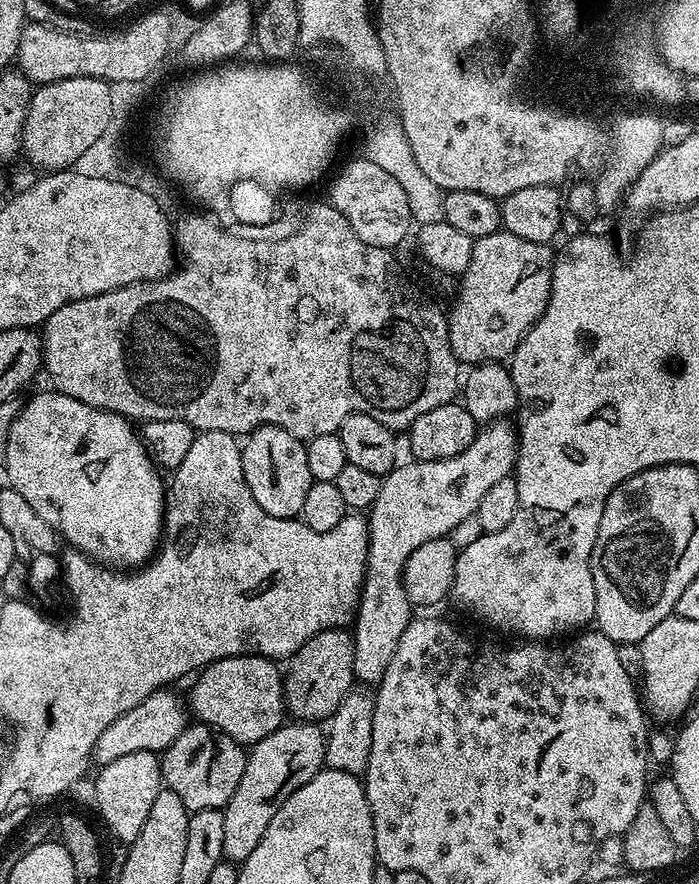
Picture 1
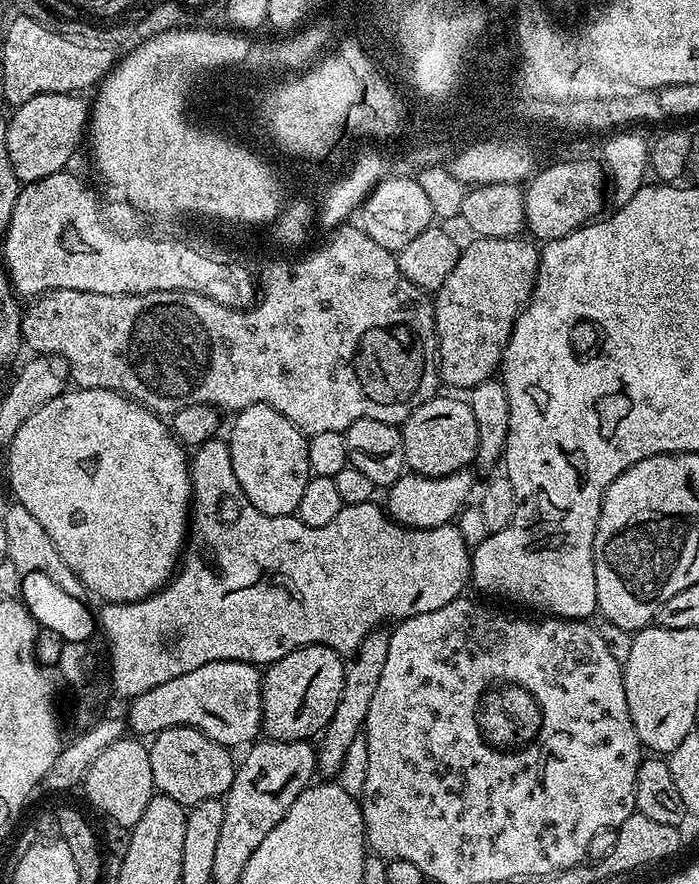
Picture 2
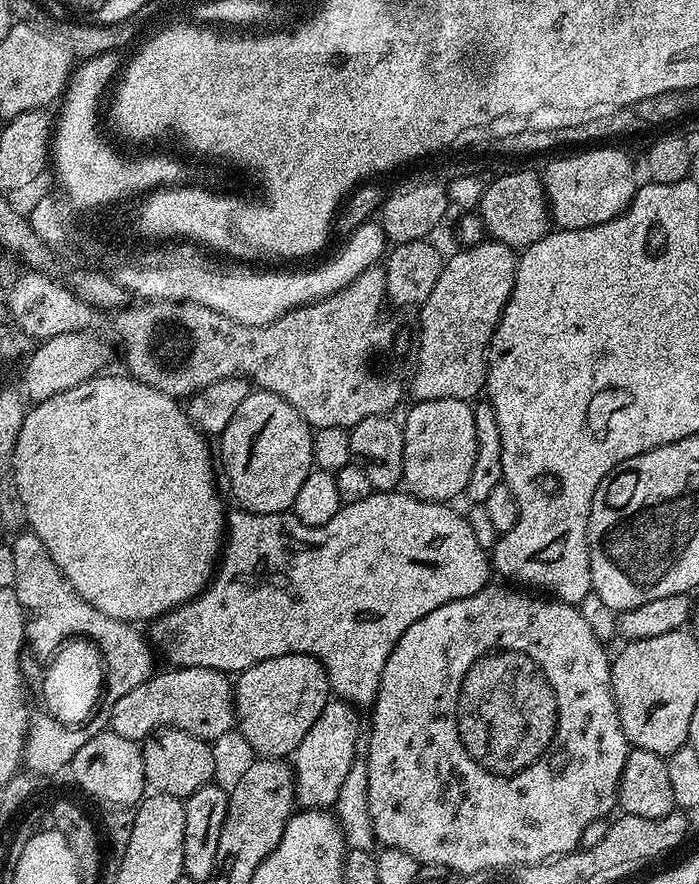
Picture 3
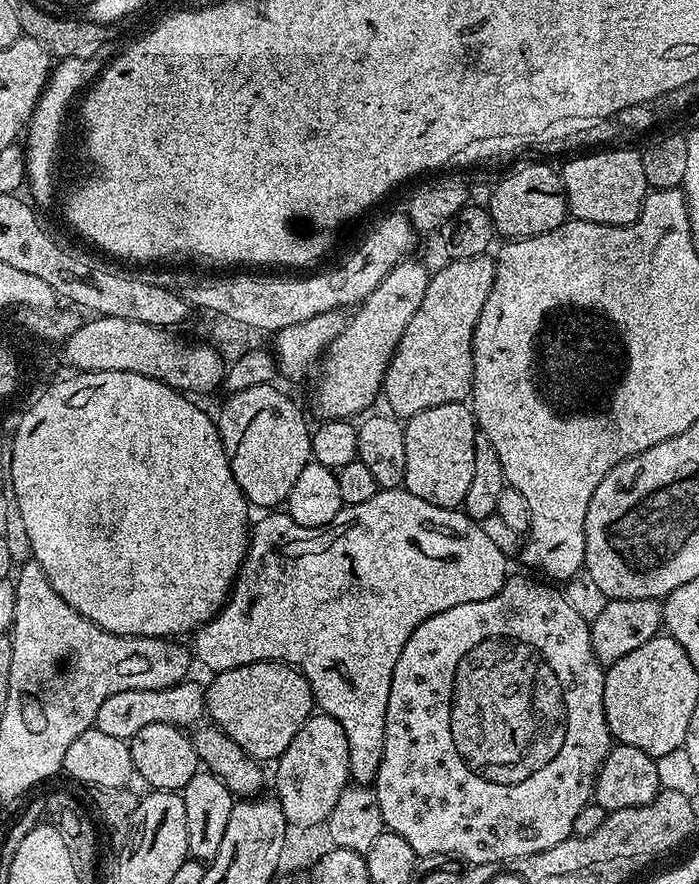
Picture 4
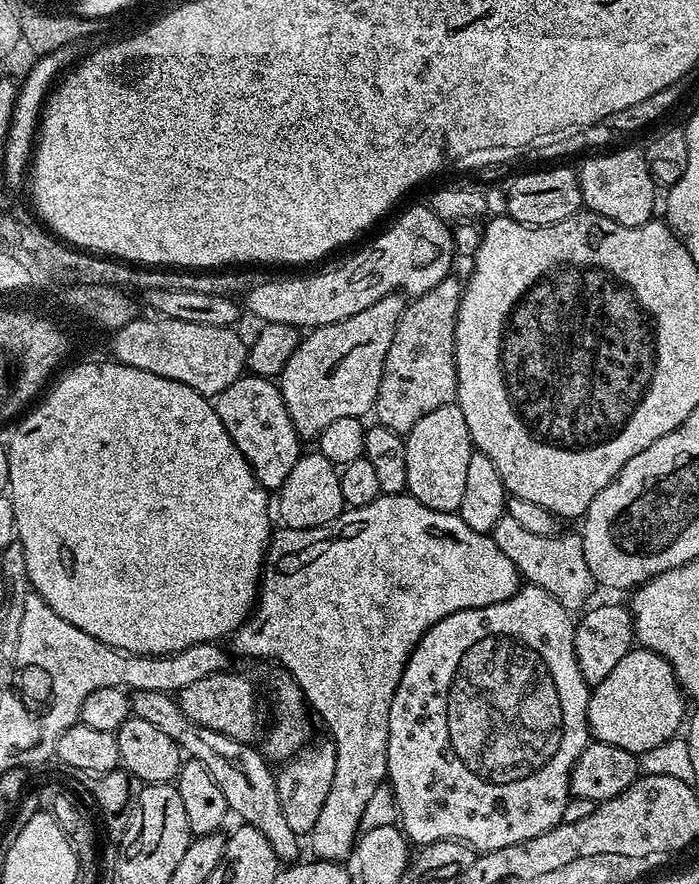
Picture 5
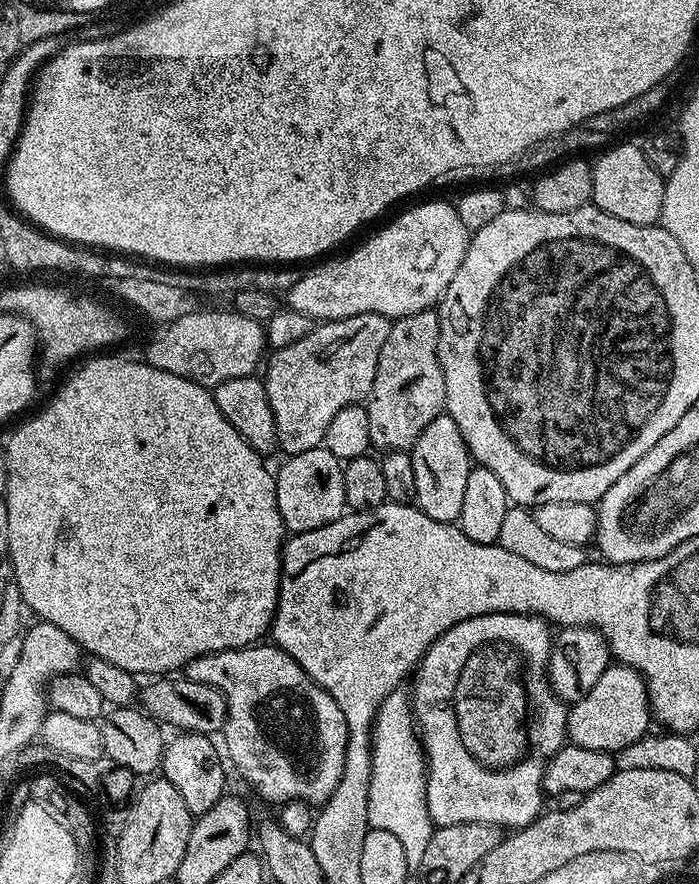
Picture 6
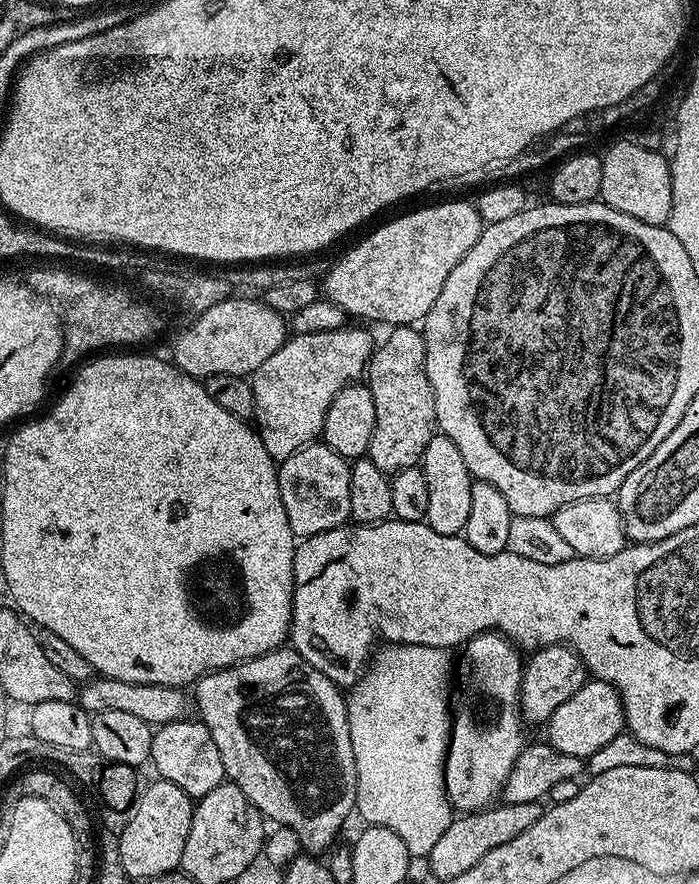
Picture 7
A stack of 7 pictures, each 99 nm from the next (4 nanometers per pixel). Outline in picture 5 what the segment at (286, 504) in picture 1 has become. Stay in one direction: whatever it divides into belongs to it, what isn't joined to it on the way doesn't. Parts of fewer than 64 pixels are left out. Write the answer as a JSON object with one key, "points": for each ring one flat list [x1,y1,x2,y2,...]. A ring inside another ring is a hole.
{"points":[[245,374,218,393,214,403,222,426,226,426,226,434,230,434,242,458,246,458,254,478,263,488,279,490,302,454,302,438,294,430,294,422,290,422,279,383,266,376]]}

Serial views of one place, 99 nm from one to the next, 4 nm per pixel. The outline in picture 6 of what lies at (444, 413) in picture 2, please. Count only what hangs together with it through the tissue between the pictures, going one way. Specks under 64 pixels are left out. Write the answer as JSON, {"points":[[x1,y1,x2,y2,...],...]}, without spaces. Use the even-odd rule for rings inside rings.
{"points":[[441,414,418,434,418,438,412,443,411,449,412,461,414,462,414,486,416,487,416,507,422,509,426,518,434,518,434,522,446,522,447,524,459,521,462,514,462,501,466,495,466,478,470,478,474,467,474,461,468,452,466,442,462,438,462,430,446,414]]}

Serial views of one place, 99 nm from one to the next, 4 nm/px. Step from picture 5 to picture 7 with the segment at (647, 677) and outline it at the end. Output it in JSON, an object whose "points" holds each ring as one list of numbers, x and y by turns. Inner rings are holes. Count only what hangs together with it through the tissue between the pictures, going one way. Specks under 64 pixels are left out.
{"points":[[595,678,585,679,583,686,574,690,574,695,566,698,566,702,562,702,562,706,558,706,554,714,550,714,546,722,547,728,546,740,554,746,554,750,587,761,594,750,602,750,606,742,618,738,625,731,624,707,620,695,613,684]]}

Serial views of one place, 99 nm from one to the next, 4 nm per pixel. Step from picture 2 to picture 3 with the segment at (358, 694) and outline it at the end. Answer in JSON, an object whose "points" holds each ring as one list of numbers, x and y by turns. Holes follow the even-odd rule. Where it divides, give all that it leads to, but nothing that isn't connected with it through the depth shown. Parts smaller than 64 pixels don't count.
{"points":[[329,699,322,714,318,714,318,722,314,722,314,726,310,726,306,738,302,738,302,742,298,742,298,746,292,751,290,767,292,775,296,778,296,804,301,809,323,808,328,810,335,805,338,790,342,790,342,781,346,778,346,774,350,774,350,766,357,763,358,760,356,739,360,736,359,715,361,716,361,713,353,705,347,704,345,700]]}

